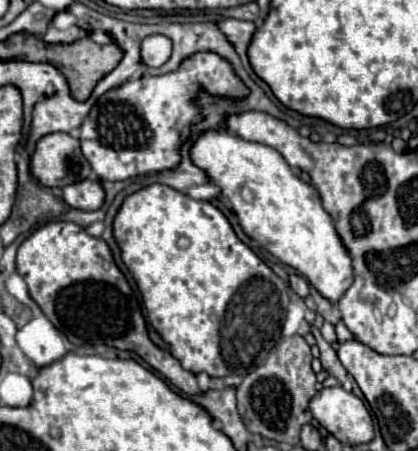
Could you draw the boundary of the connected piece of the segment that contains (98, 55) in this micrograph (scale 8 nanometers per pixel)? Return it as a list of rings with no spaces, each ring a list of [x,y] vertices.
[[[89,37],[79,39],[77,43],[69,43],[69,45],[63,45],[63,43],[57,43],[55,47],[49,45],[49,63],[53,63],[57,69],[61,69],[61,73],[67,77],[71,95],[77,101],[85,101],[91,95],[97,81],[103,79],[109,71],[113,71],[121,59],[123,59],[123,51],[119,49],[119,45],[115,45],[115,43],[97,45]]]

